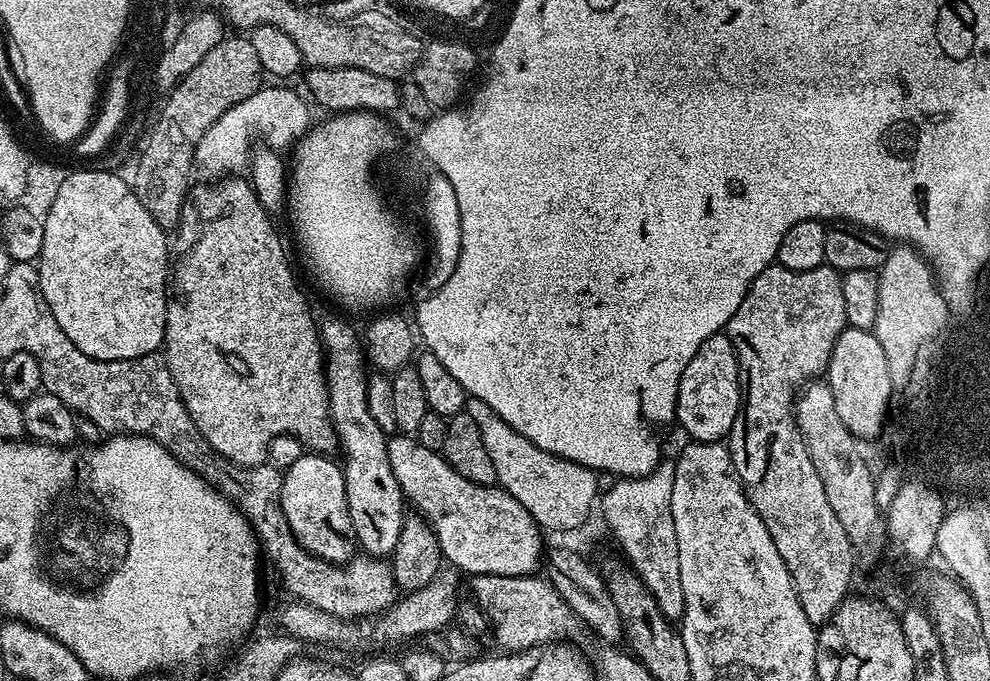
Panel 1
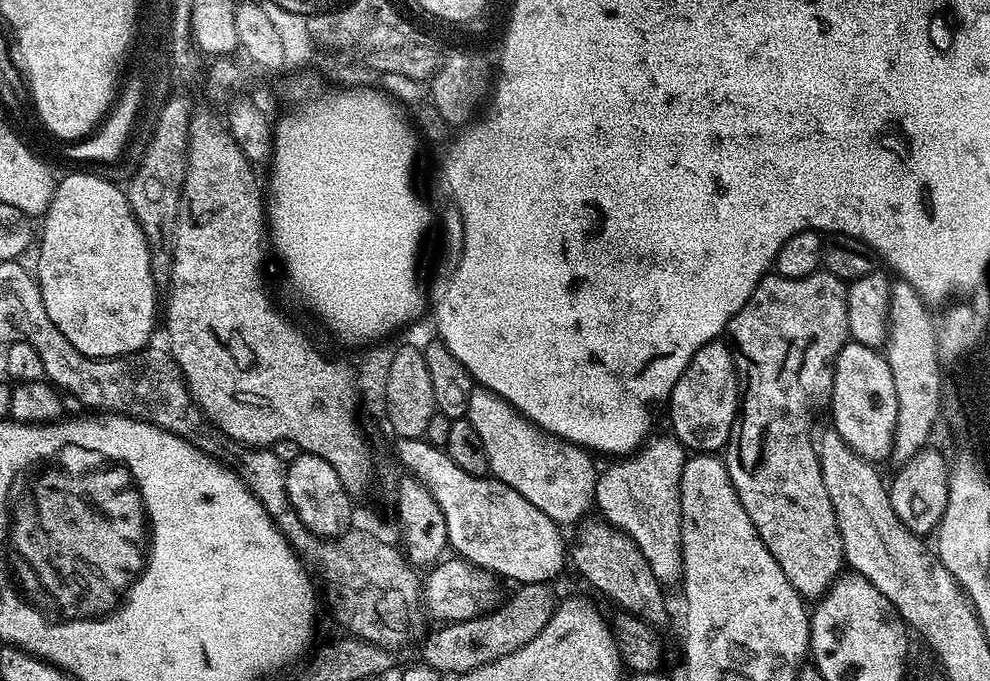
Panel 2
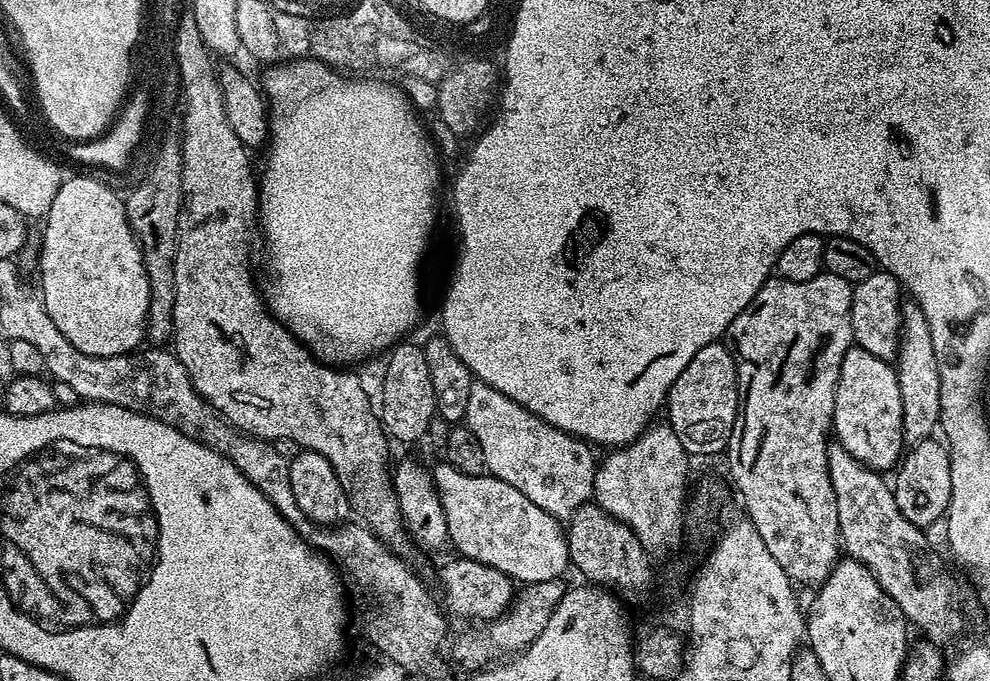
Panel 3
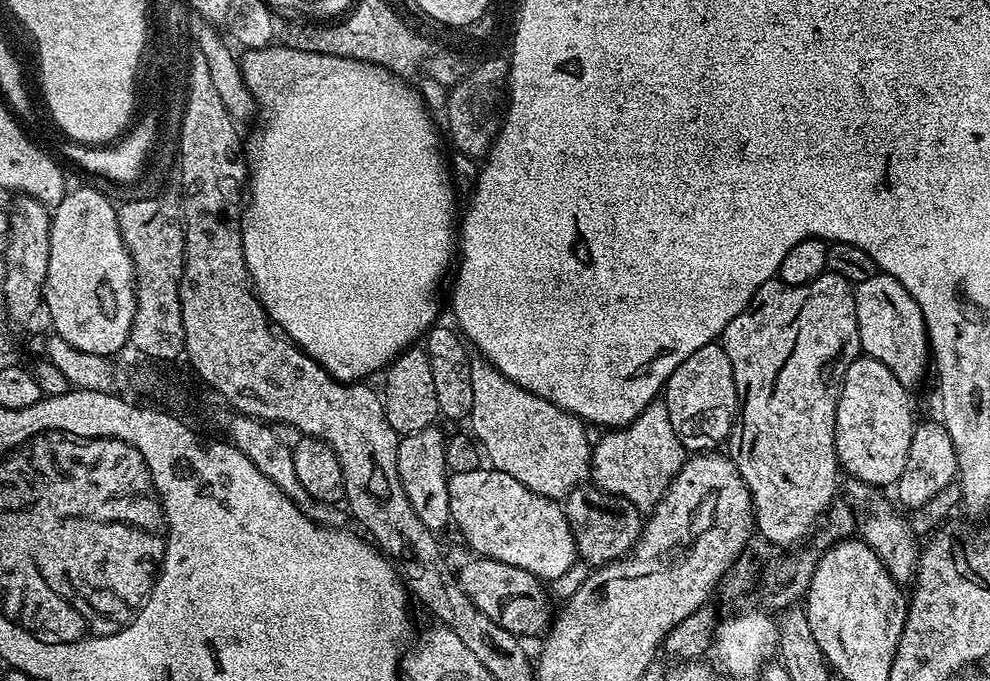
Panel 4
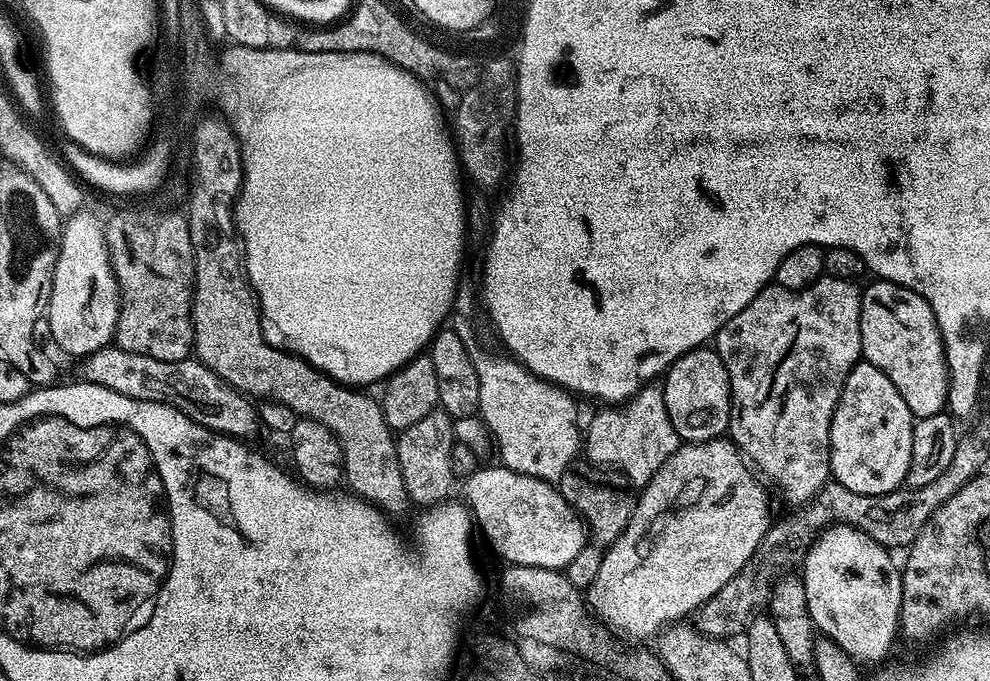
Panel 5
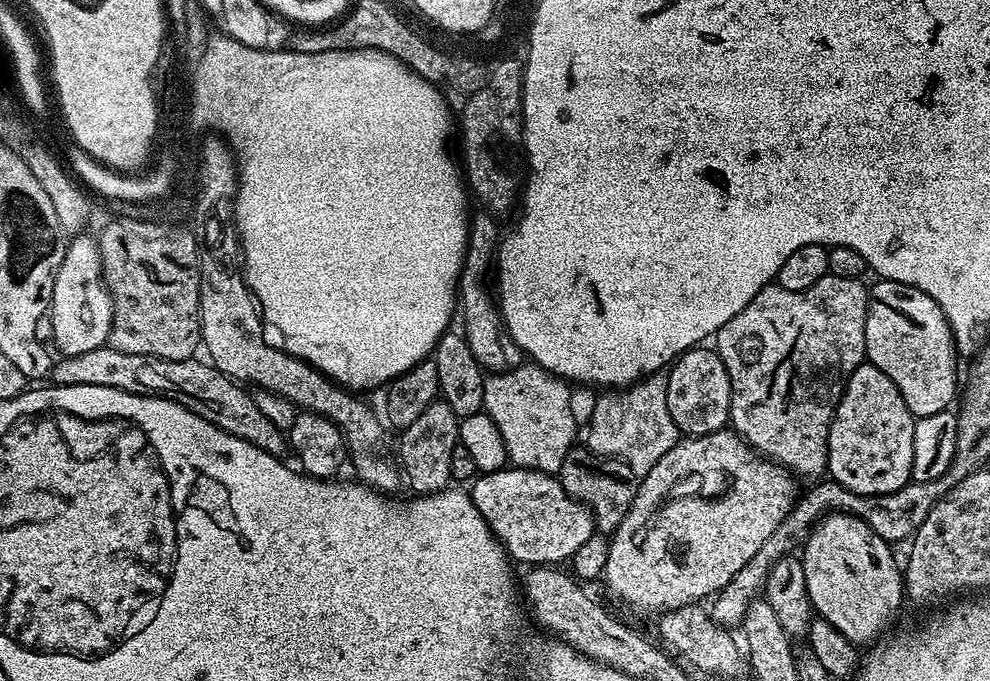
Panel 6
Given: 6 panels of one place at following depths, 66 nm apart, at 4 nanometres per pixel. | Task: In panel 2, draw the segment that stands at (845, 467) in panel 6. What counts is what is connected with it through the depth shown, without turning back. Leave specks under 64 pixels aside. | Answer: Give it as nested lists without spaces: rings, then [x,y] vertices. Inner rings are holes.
[[[855,342],[845,344],[834,366],[831,400],[830,424],[836,433],[865,460],[887,461],[894,442],[899,406],[889,357],[883,351],[865,344]]]

